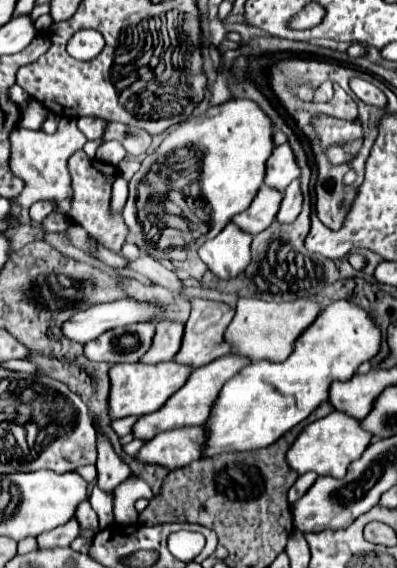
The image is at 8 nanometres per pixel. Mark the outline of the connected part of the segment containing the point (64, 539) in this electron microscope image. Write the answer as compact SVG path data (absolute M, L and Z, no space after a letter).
M76 518L66 522L66 526L58 526L58 530L50 530L46 534L40 534L38 546L40 548L50 548L50 546L70 546L70 542L80 534L80 524Z

